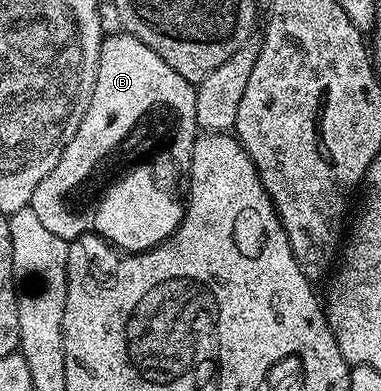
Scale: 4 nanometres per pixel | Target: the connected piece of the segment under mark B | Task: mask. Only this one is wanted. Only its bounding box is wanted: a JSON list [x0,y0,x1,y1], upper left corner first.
[31,32,197,236]

